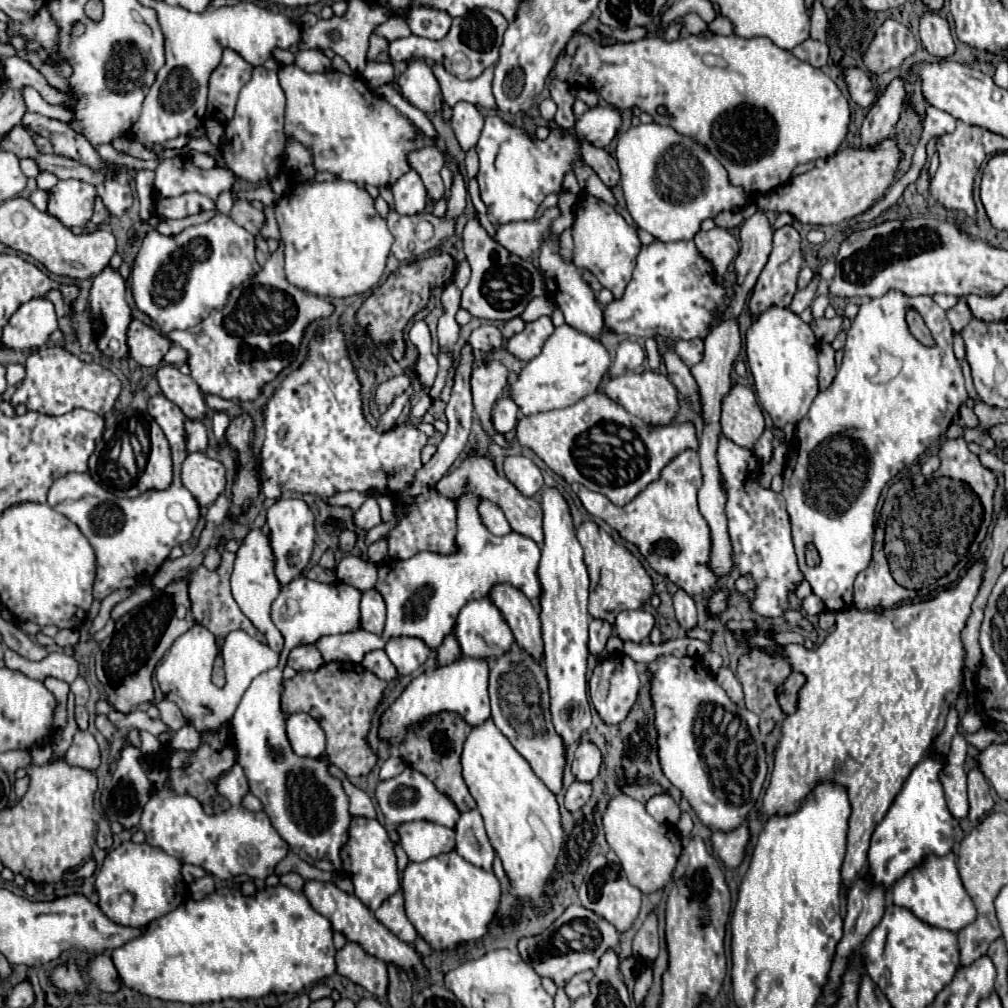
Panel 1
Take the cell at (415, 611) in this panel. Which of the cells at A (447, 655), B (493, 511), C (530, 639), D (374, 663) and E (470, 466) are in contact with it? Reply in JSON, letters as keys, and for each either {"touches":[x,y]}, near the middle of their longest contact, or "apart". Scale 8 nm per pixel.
{"A":{"touches":[442,640]},"B":{"touches":[486,526]},"C":{"touches":[512,586]},"D":{"touches":[369,652]},"E":{"touches":[526,536]}}

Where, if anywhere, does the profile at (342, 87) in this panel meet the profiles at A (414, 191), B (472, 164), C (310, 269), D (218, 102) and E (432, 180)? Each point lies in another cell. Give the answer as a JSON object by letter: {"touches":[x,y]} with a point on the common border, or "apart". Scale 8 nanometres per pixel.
{"A":{"touches":[400,177]},"B":"apart","C":{"touches":[352,182]},"D":"apart","E":{"touches":[414,151]}}

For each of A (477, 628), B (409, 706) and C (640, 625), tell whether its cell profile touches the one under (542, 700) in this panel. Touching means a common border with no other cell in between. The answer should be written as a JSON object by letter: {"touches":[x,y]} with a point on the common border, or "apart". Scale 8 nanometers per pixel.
{"A":{"touches":[503,653]},"B":{"touches":[488,693]},"C":"apart"}

